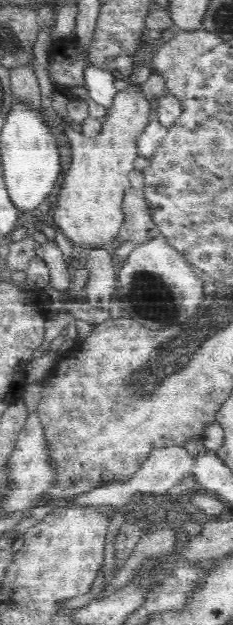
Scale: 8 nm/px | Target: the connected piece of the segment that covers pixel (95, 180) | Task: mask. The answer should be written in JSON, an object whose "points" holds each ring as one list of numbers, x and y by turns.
{"points":[[122,84,121,90,113,98,113,104,103,118,101,134,95,138,87,138,82,132,77,132,65,122,60,123,63,132,69,138,69,147,71,147,71,162,69,170,63,178,63,184,59,188,59,194,56,200,54,210,55,228,60,230,77,248,111,248,119,230,123,226,123,196,126,191,132,187,129,183,129,172,133,170,133,162,139,158,139,149,137,141,139,136,143,135,146,126,151,119,150,103,143,94,141,85]]}

